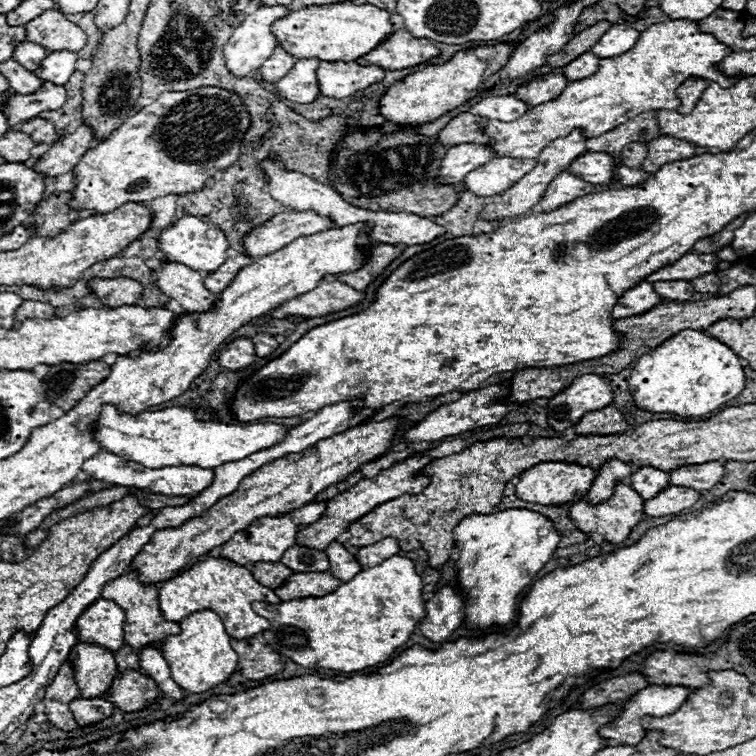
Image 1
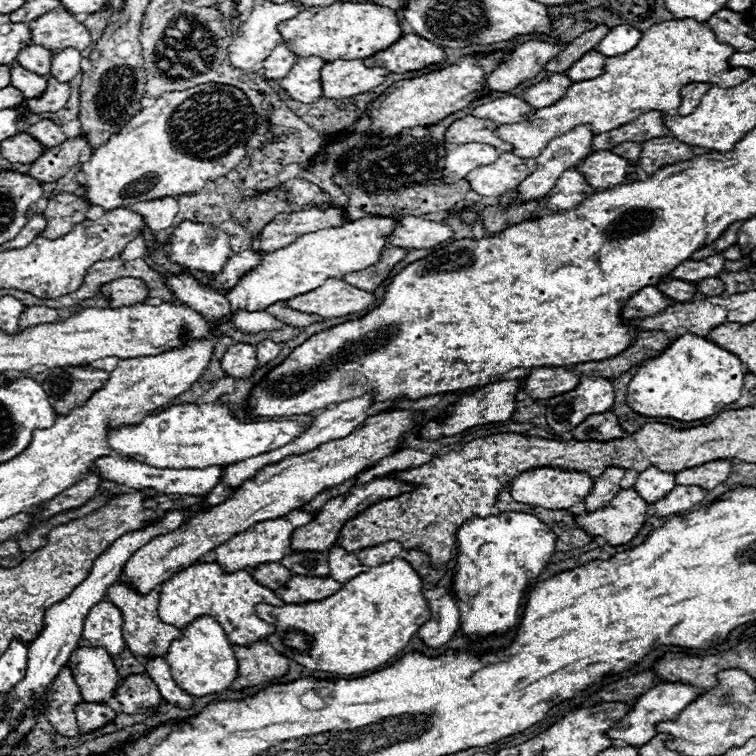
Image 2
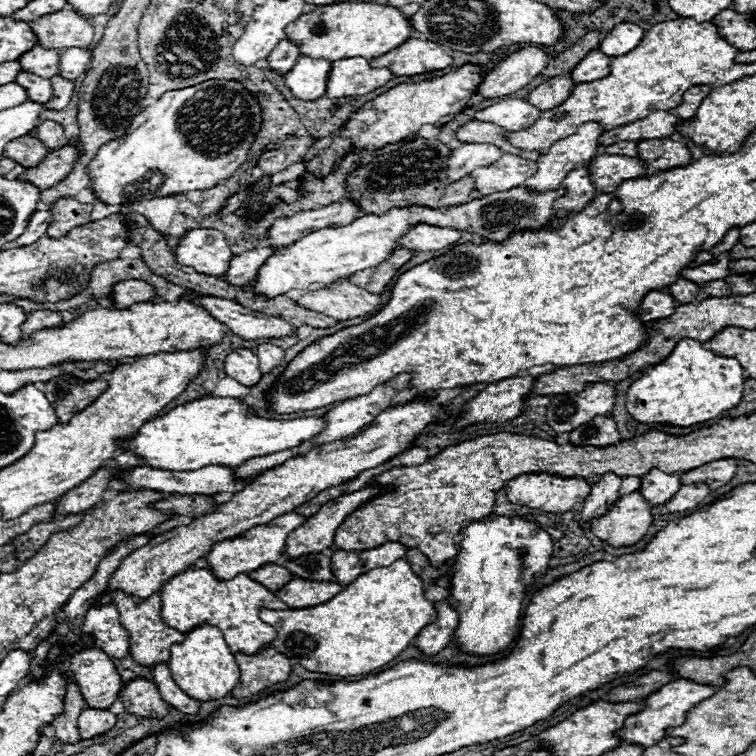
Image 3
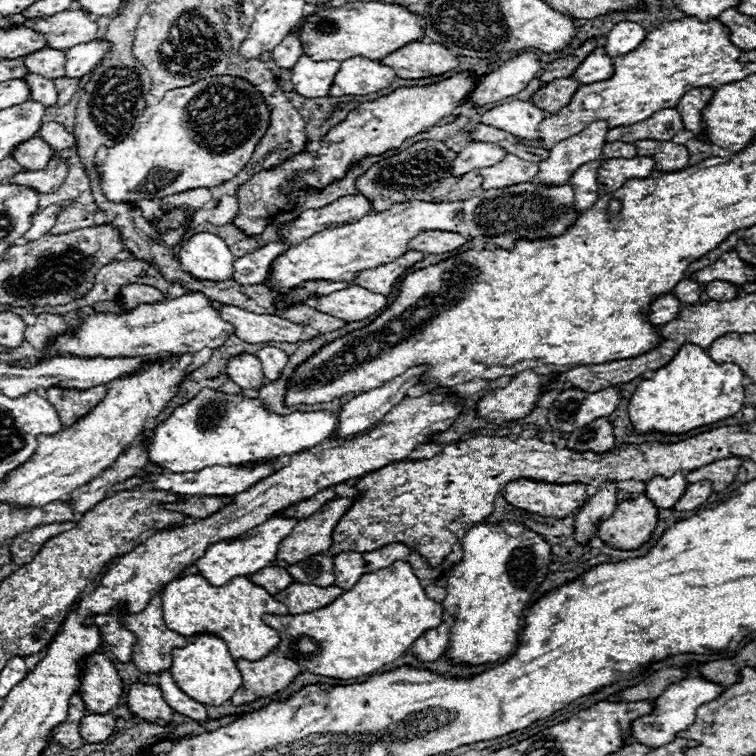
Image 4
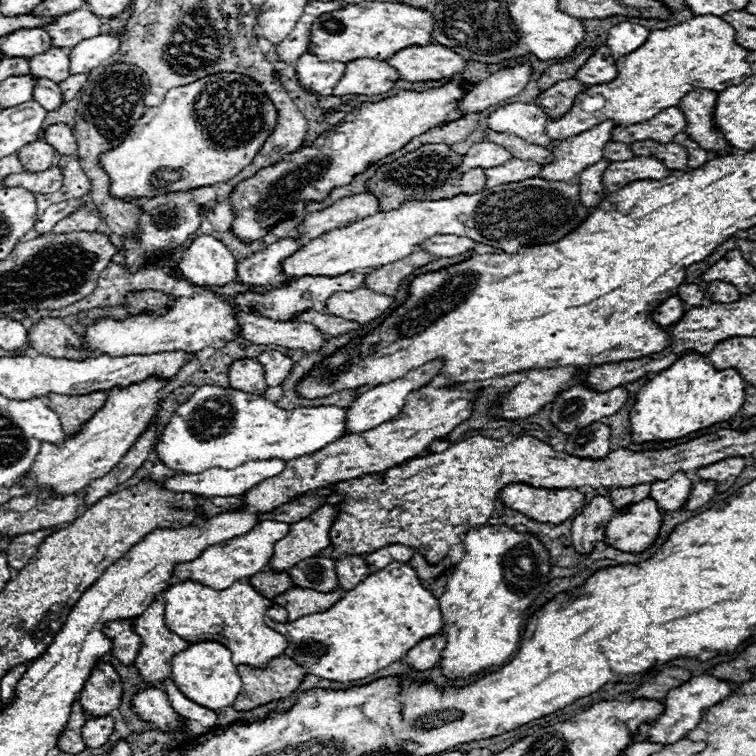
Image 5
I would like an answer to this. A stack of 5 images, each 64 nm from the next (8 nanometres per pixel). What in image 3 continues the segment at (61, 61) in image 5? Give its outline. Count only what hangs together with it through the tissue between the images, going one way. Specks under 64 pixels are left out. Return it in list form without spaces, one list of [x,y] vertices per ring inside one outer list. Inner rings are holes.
[[[32,48],[32,52],[26,52],[18,60],[26,72],[38,74],[42,78],[52,78],[60,74],[60,54],[56,50],[48,48]]]

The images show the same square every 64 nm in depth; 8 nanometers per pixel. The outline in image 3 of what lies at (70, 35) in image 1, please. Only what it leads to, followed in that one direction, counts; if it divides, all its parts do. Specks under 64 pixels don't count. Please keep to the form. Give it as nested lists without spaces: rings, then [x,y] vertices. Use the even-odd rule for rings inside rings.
[[[60,10],[52,16],[28,22],[32,32],[40,36],[40,46],[50,50],[66,50],[74,46],[90,46],[94,38],[92,24],[74,10]]]

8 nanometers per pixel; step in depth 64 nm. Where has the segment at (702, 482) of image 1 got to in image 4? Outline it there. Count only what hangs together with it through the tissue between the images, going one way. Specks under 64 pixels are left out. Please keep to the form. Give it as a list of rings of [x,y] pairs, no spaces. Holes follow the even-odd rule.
[[[728,458],[728,460],[718,460],[716,464],[708,464],[704,468],[698,468],[696,472],[686,474],[688,482],[700,482],[700,480],[710,480],[714,490],[720,492],[726,486],[730,486],[738,474],[738,468],[744,460],[742,458]]]

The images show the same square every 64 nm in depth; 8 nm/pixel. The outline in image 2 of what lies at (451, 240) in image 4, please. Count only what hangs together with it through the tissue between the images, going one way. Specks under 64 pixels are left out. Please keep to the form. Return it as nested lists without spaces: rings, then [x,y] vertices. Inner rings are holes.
[[[402,216],[400,222],[402,224],[394,230],[394,234],[388,240],[392,246],[420,250],[420,248],[434,248],[454,238],[454,232],[440,222],[432,222],[416,216]]]

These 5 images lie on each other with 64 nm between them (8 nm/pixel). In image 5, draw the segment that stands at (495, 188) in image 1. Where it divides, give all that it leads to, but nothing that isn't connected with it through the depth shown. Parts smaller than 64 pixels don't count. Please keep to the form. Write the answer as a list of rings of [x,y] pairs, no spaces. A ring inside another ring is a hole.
[[[512,158],[508,164],[502,164],[500,168],[488,168],[484,170],[486,174],[486,188],[494,188],[500,184],[510,184],[510,182],[520,182],[528,180],[540,174],[540,166],[536,162],[524,162],[518,158]]]

